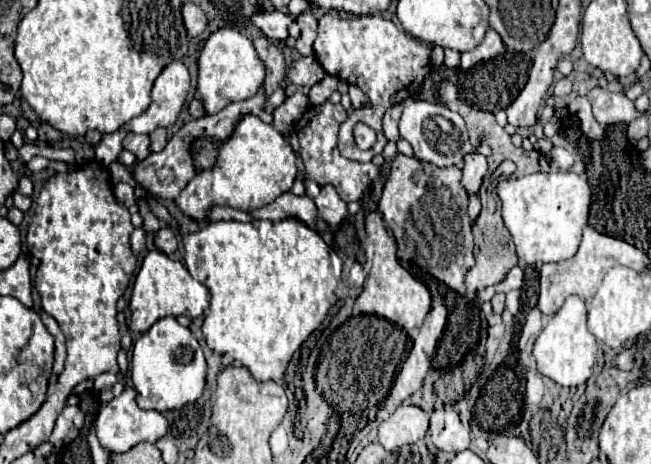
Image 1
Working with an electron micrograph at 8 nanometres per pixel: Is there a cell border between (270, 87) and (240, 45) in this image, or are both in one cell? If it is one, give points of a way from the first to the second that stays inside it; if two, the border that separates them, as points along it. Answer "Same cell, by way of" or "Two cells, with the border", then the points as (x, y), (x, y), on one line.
Two cells, with the border (254, 41), (254, 45), (256, 51), (258, 52), (259, 58), (265, 63), (266, 76), (263, 85)

